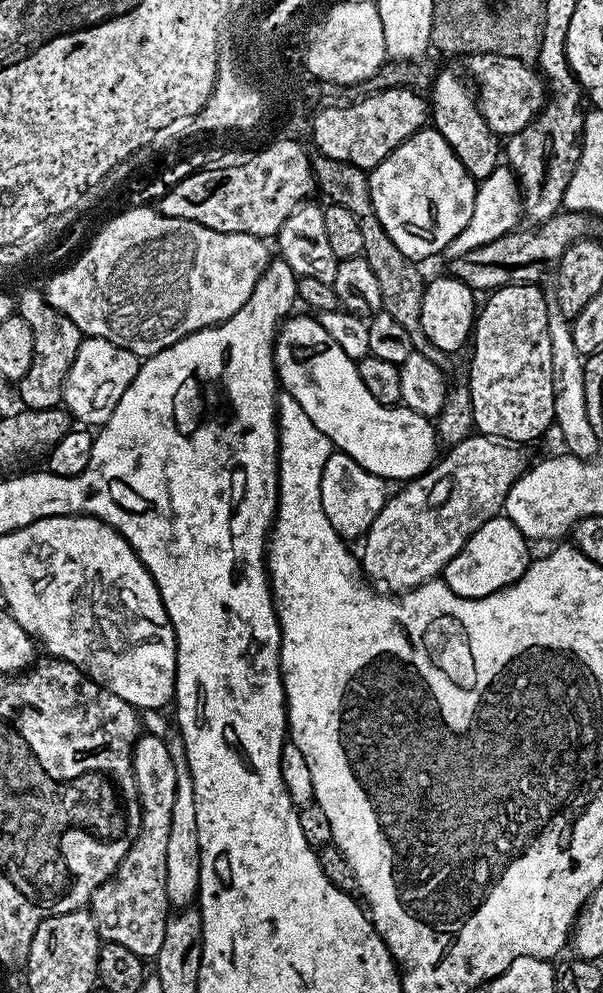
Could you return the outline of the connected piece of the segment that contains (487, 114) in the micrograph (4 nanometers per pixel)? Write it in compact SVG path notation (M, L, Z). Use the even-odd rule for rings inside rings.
M478 53L469 60L472 61L469 62L468 68L476 75L474 88L478 93L480 113L486 120L486 126L490 126L495 136L507 138L518 134L544 108L546 84L541 73L533 65L498 53Z

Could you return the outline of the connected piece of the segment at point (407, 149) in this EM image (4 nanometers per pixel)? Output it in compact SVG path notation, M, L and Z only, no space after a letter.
M425 126L414 133L402 146L398 146L378 166L368 172L368 185L370 186L370 202L374 202L374 214L378 214L378 222L390 234L390 242L406 254L406 258L417 262L425 262L431 256L443 253L458 234L462 234L466 222L470 222L470 214L474 214L474 198L476 197L477 181L458 162L454 150L438 134L435 128Z

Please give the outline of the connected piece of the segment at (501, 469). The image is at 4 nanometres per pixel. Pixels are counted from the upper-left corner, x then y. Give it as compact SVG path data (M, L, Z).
M473 434L462 442L451 445L447 451L448 453L445 456L443 453L427 472L407 481L397 496L389 495L385 499L378 518L374 518L368 535L363 537L362 572L372 587L381 594L409 592L427 580L437 579L452 561L454 554L458 554L458 550L466 546L468 539L487 520L497 519L501 515L507 492L530 464L530 460L524 457L523 447L497 440L495 436Z

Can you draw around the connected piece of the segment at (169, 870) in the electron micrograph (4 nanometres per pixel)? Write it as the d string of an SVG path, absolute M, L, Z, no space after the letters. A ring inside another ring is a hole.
M172 734L167 737L170 758L174 760L176 773L178 774L178 790L174 794L174 811L170 814L170 835L166 842L166 894L169 905L179 910L187 908L197 899L200 891L200 863L202 862L202 850L198 846L198 806L194 802L194 782L188 769L188 759L184 749L184 741L179 735Z

